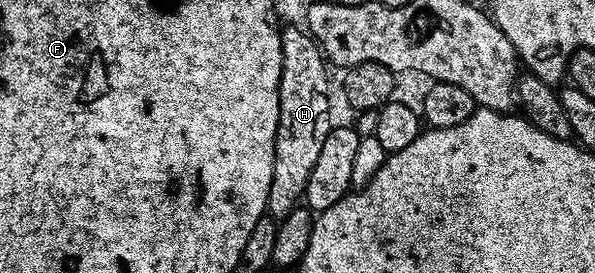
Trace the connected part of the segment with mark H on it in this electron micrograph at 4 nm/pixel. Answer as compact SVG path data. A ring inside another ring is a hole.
M285 25L280 28L281 32L281 52L283 61L281 62L281 80L279 81L279 125L277 126L277 136L275 137L275 157L273 158L273 172L271 173L271 189L267 197L267 211L272 218L280 221L287 217L304 200L307 189L307 177L311 177L311 169L315 169L315 161L319 158L319 153L323 150L323 141L327 141L327 133L331 130L329 123L329 71L326 60L323 58L321 48L318 47L312 35L304 26Z

